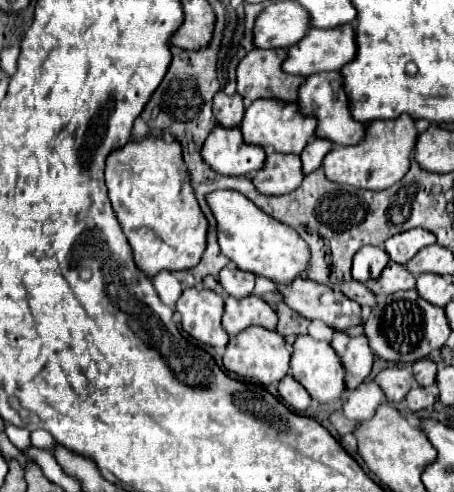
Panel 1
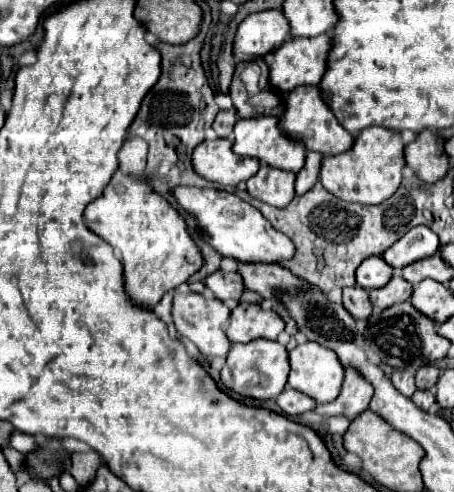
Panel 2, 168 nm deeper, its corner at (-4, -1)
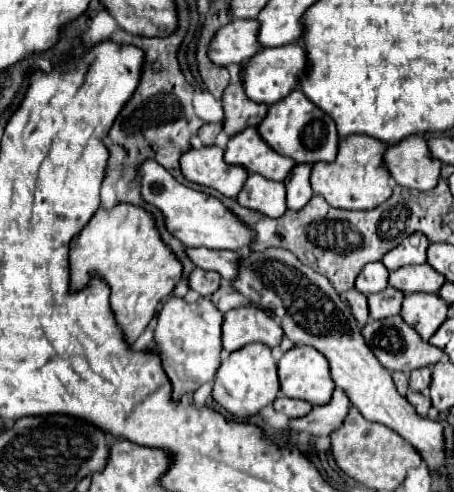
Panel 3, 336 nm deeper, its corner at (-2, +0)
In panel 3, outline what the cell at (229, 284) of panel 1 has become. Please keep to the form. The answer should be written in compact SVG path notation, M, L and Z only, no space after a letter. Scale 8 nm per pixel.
M194 268L188 276L188 286L190 290L196 290L200 296L210 296L218 290L222 278L214 272L206 272L202 268Z

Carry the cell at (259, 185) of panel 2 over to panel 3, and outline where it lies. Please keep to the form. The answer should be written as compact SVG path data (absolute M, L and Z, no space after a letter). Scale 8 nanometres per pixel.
M250 174L242 192L238 194L238 204L256 210L268 218L278 218L286 212L286 190L282 182L270 182L258 174Z

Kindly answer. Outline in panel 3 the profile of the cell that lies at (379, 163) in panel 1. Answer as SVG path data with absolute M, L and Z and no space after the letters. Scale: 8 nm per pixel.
M346 136L340 140L338 156L334 162L318 162L312 166L310 184L314 194L324 196L324 200L330 206L342 208L342 210L370 210L386 202L392 194L392 188L388 186L390 174L382 164L382 156L386 152L386 146L370 136Z

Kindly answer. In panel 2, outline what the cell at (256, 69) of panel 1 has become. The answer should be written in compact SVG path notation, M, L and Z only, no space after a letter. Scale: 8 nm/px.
M260 61L262 75L258 83L258 93L250 95L240 79L240 69L236 71L232 85L230 85L230 97L240 117L258 117L258 115L276 115L280 117L280 111L284 111L282 97L268 87L268 65Z

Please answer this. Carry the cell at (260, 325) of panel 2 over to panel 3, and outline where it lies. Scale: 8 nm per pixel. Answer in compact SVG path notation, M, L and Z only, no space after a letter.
M240 306L224 314L222 346L226 352L244 348L246 344L260 342L268 348L276 348L282 340L280 324L258 306Z

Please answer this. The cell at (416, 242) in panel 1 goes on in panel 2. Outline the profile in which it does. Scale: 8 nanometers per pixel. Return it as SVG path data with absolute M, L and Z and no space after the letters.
M418 225L410 229L402 239L398 239L382 257L394 269L402 269L404 265L434 255L438 245L438 235L424 225Z

